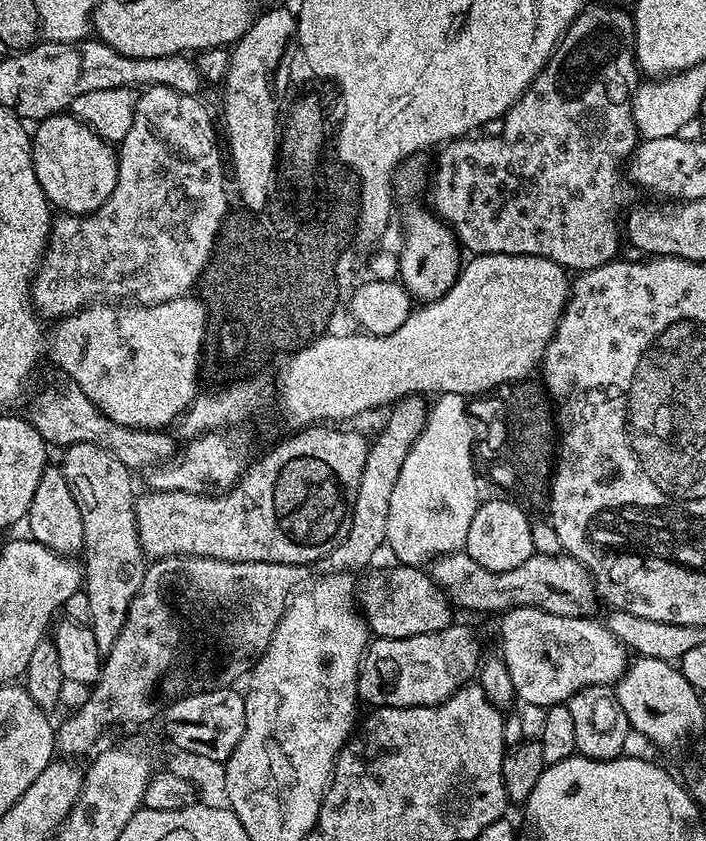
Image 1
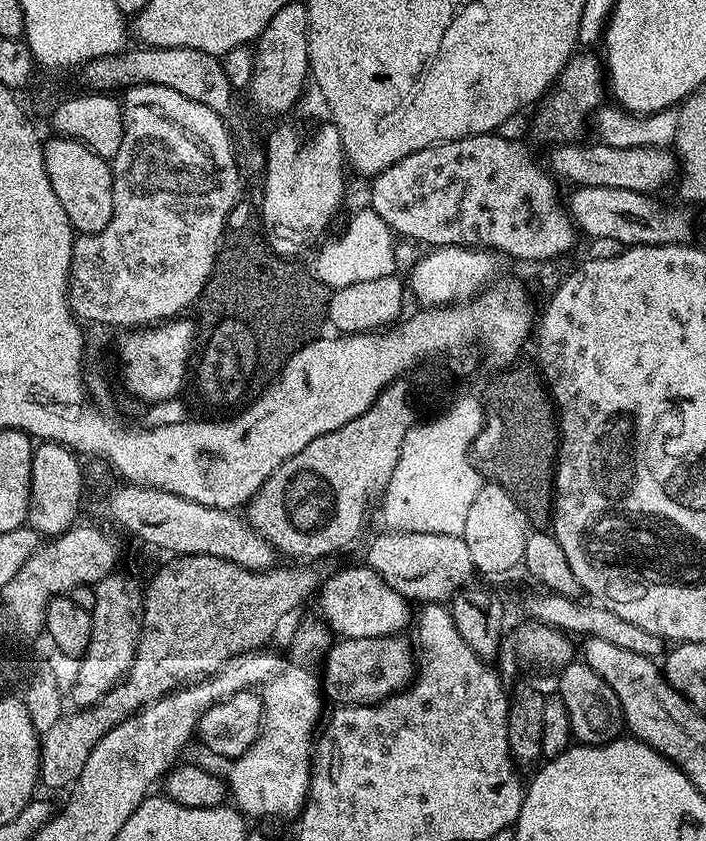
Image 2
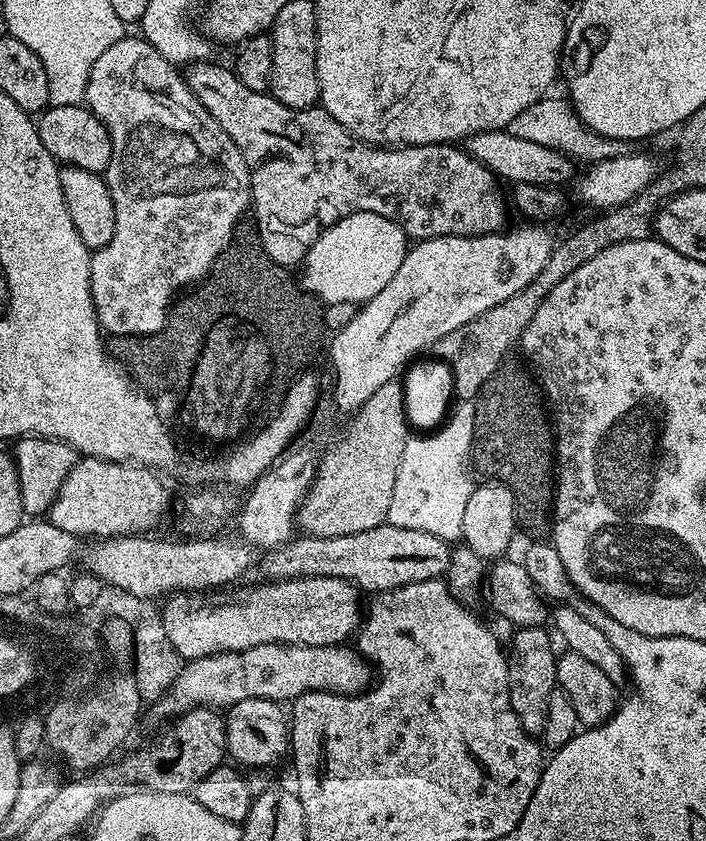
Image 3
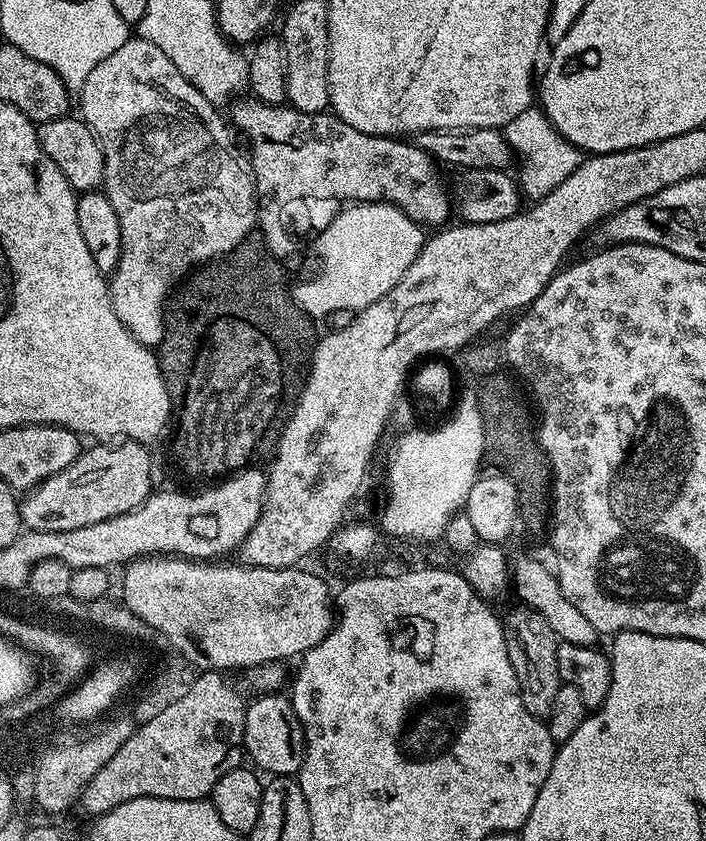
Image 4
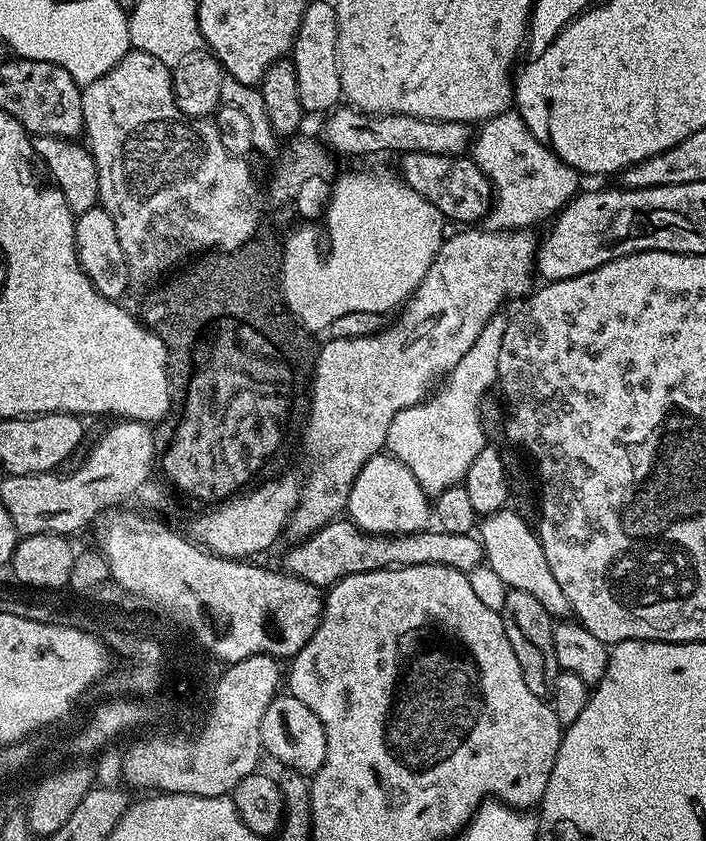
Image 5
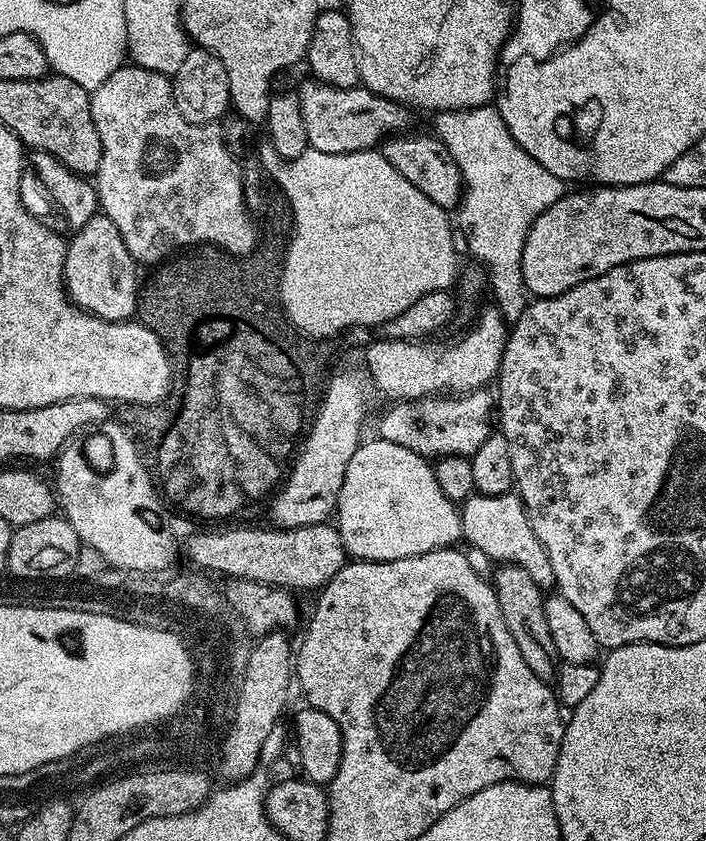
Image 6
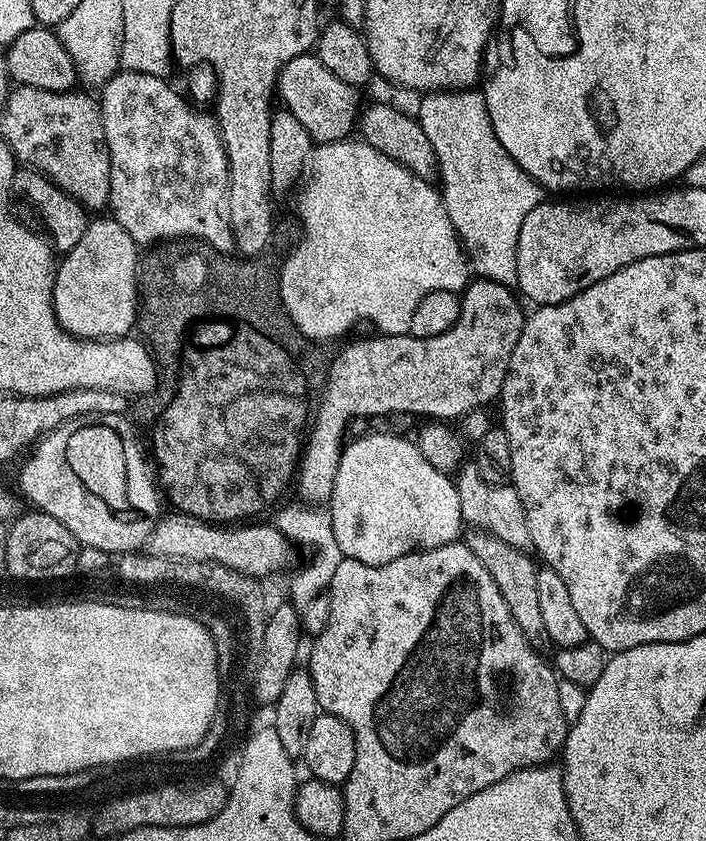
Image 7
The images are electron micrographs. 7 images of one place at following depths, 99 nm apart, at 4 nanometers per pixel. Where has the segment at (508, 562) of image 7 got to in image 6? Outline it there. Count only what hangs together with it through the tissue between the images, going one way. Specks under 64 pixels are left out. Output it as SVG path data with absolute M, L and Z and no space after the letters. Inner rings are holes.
M502 564L495 570L497 572L494 587L498 606L502 610L504 621L514 642L518 642L518 650L522 658L526 658L526 666L530 666L530 670L534 670L534 674L538 674L540 680L555 681L558 657L554 650L554 638L550 638L550 626L546 622L544 613L545 593L536 585L534 578L530 578L530 574L526 574L526 570L518 566Z

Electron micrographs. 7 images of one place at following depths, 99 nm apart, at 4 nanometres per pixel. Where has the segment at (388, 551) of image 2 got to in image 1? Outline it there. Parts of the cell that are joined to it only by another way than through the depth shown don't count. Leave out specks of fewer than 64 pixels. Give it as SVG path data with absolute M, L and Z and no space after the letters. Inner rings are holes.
M467 552L445 553L431 563L430 575L455 607L474 612L502 614L511 608L534 608L559 617L591 617L598 593L592 576L572 556L557 553L533 553L526 562L511 570L494 572L478 566Z

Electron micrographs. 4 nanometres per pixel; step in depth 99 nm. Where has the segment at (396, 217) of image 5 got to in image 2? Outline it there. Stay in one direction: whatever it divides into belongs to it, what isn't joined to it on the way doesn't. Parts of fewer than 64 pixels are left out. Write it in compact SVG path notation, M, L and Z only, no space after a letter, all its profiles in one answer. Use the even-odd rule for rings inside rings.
M371 210L356 212L341 236L334 237L329 244L319 245L320 253L317 254L316 261L310 264L310 268L316 279L329 290L391 276L397 271L395 242L397 243L392 229L379 214Z

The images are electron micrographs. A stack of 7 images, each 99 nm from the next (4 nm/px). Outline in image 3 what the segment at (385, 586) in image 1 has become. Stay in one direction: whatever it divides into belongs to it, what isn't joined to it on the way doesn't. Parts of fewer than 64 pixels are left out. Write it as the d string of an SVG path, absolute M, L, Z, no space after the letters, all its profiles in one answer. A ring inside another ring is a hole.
M302 577L269 579L265 583L244 588L237 596L232 596L213 608L204 594L176 592L169 595L163 601L162 623L165 634L181 661L202 659L214 652L241 652L263 644L344 644L347 636L351 637L361 627L361 593L348 580Z

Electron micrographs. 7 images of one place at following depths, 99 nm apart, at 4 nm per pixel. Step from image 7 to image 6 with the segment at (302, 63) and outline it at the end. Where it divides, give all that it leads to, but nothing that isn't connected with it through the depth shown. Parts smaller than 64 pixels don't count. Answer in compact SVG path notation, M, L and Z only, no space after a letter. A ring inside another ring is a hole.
M315 78L298 89L302 106L302 122L306 122L309 148L322 150L322 154L354 154L370 152L390 136L404 134L412 124L413 109L396 100L387 100L363 86L335 88Z

